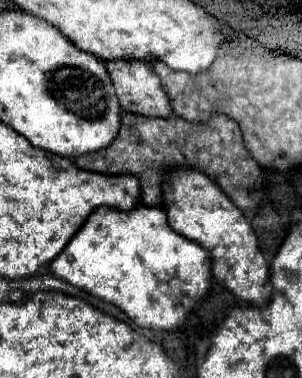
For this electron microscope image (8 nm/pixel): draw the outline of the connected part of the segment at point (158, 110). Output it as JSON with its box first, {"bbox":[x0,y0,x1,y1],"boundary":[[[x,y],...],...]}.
{"bbox":[104,60,172,118],"boundary":[[[140,60],[104,62],[122,108],[130,114],[170,118],[172,106],[152,66]]]}

